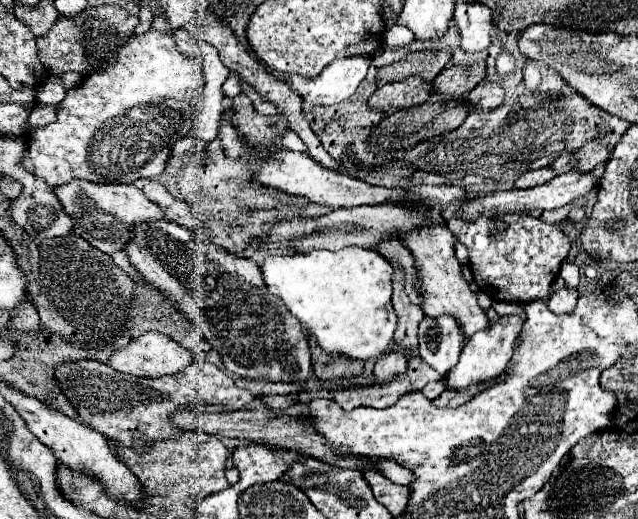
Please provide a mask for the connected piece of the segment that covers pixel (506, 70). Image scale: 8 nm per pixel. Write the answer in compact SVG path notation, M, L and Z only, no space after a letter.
M500 53L500 57L498 57L498 61L496 61L496 69L498 69L498 75L500 77L506 77L506 75L510 75L512 73L512 69L514 69L514 57L510 55L510 53Z

